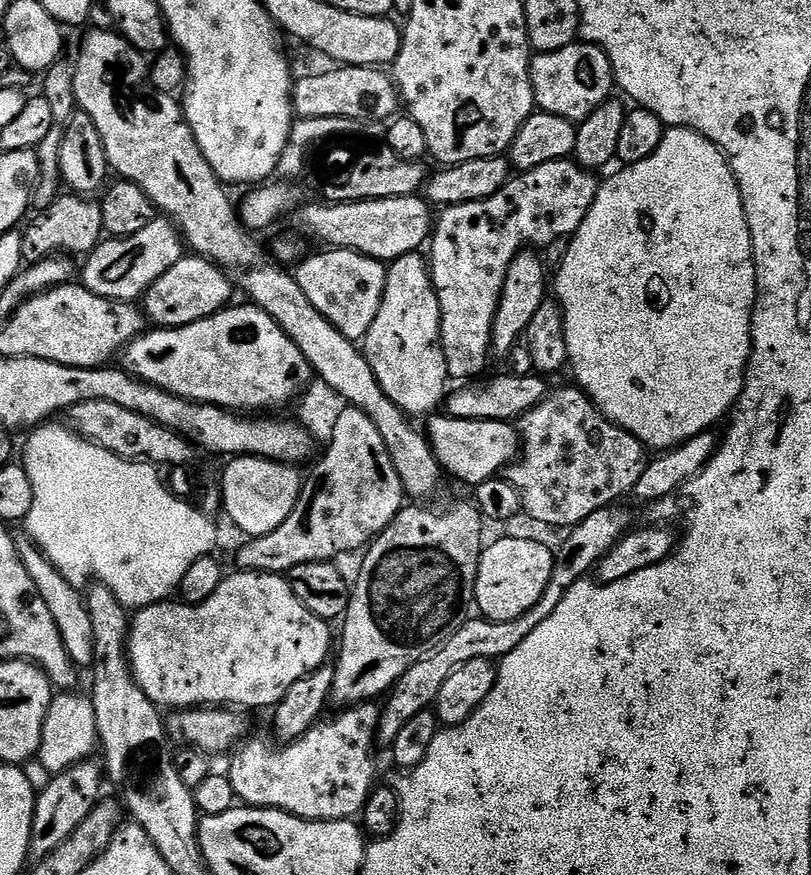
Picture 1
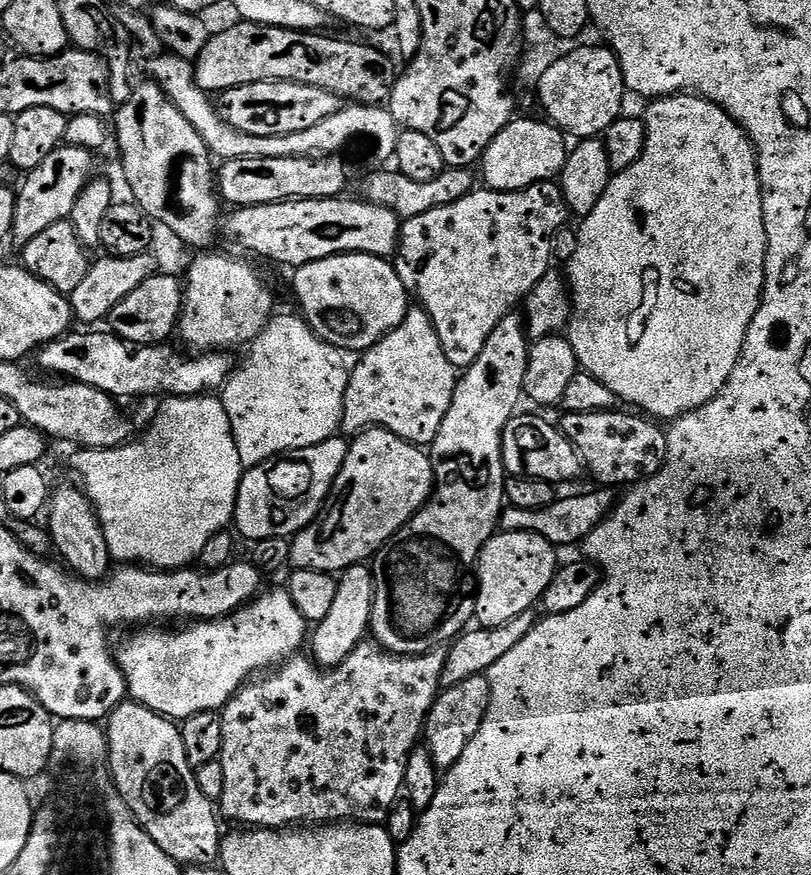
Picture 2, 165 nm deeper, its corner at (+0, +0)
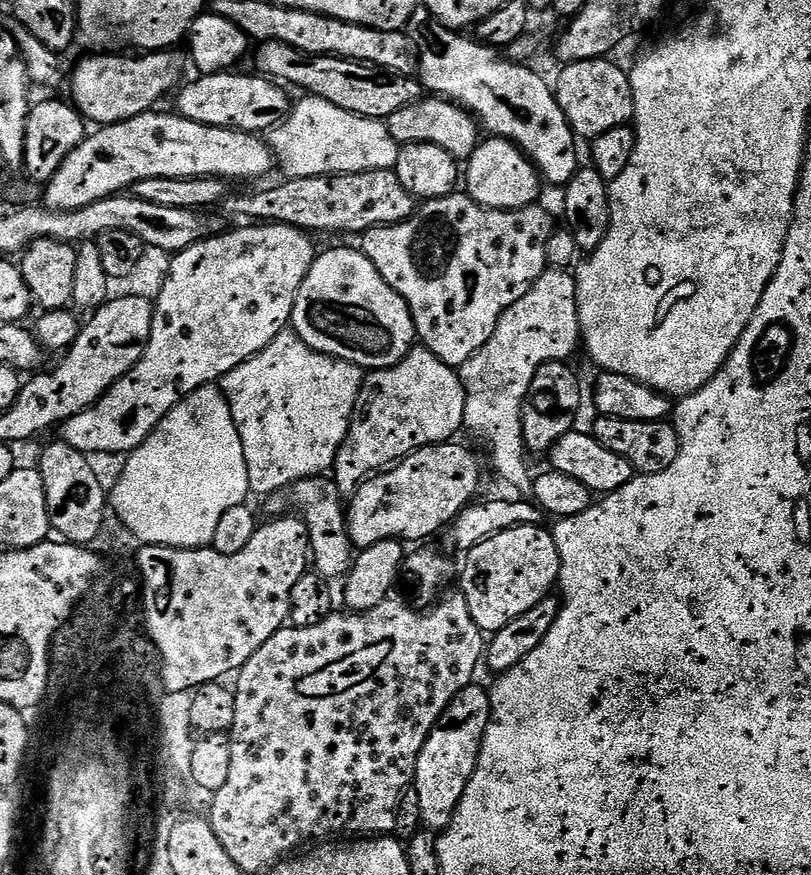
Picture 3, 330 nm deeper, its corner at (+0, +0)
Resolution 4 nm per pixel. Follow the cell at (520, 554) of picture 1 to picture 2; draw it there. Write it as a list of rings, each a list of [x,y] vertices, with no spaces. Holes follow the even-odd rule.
[[[533,532],[493,535],[480,551],[475,623],[482,628],[497,628],[510,622],[510,618],[518,618],[518,614],[533,611],[554,578],[558,567],[556,555],[558,552],[554,545]]]

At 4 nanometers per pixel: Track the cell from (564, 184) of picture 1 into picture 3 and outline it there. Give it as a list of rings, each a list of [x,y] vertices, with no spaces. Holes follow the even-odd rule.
[[[457,190],[451,196],[443,196],[437,200],[421,203],[412,213],[410,219],[402,221],[401,224],[381,224],[379,228],[371,228],[369,232],[365,232],[359,237],[358,247],[374,262],[376,269],[382,274],[382,278],[386,278],[388,285],[408,303],[408,308],[412,311],[412,321],[416,327],[419,343],[431,350],[442,362],[446,362],[454,369],[459,369],[462,364],[478,354],[486,345],[487,340],[494,334],[495,327],[498,326],[503,312],[518,302],[527,291],[531,290],[539,276],[549,267],[548,243],[552,237],[554,225],[552,225],[551,214],[540,207],[539,203],[535,203],[528,208],[515,208],[514,210],[484,208],[478,202],[474,202],[472,196]]]

